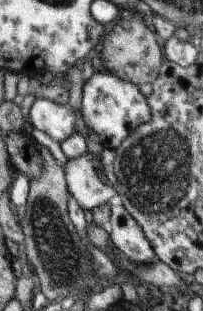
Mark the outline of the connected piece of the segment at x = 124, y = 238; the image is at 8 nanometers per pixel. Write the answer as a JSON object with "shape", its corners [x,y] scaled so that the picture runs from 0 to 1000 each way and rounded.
{"shape":[[[552,662],[542,768],[650,846],[700,852],[773,836],[764,807],[709,756],[685,717],[601,662]]]}

